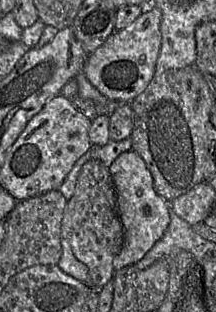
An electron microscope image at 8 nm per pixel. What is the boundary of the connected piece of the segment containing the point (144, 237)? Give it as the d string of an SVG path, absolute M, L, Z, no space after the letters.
M135 151L120 154L109 166L117 196L117 213L124 227L124 244L115 257L115 271L140 261L164 235L171 217L169 202L157 194L150 170L144 159Z

